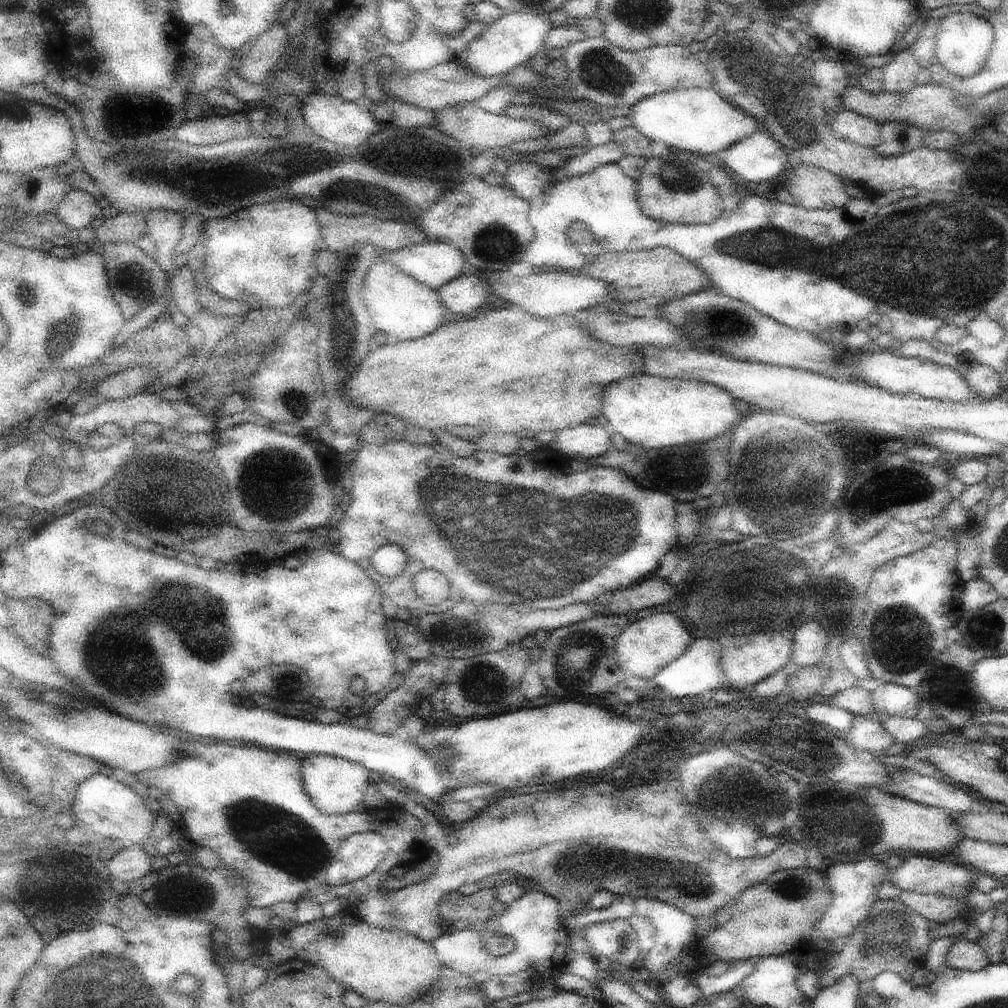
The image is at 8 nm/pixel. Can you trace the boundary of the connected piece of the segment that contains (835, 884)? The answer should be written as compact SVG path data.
M866 857L858 862L837 863L824 870L828 884L833 890L832 904L819 922L818 929L826 940L833 941L839 936L852 936L861 923L870 916L872 907L879 898L879 890L885 878L889 877L890 869L886 863Z

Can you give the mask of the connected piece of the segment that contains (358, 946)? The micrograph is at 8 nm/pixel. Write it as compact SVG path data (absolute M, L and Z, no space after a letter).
M344 911L311 923L296 922L294 930L288 933L288 940L292 940L290 946L294 948L297 958L322 966L332 978L343 982L348 989L357 992L370 1003L386 1001L408 1007L422 998L423 994L439 981L445 967L435 951L433 942L422 940L407 930L389 931L370 926L367 922Z

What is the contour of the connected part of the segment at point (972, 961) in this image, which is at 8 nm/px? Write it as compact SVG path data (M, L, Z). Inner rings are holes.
M960 939L950 947L947 963L948 966L955 969L981 971L991 962L989 961L987 952L975 942L968 939Z

